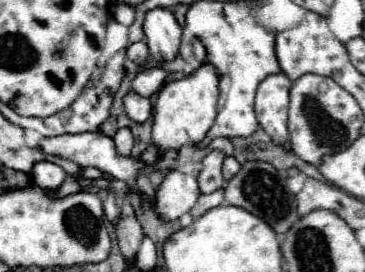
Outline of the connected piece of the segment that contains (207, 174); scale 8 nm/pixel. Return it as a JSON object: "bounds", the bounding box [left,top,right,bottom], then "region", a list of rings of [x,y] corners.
{"bounds":[198,151,226,193],"region":[[[210,151],[204,159],[202,159],[202,171],[198,175],[198,185],[202,193],[212,193],[216,189],[224,187],[224,177],[222,177],[222,161],[226,159],[226,155],[222,151]]]}

